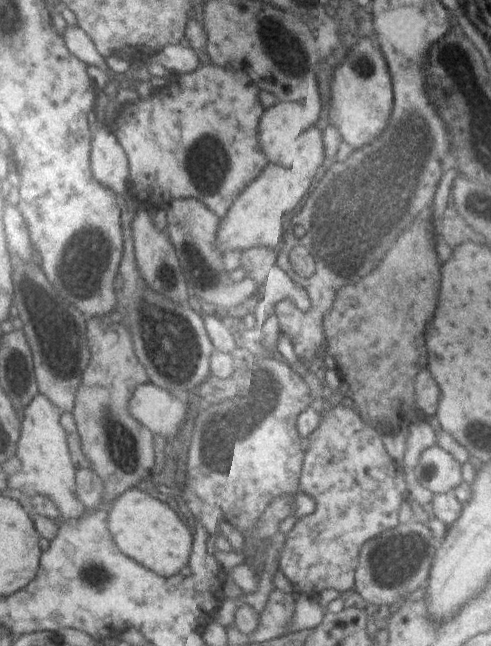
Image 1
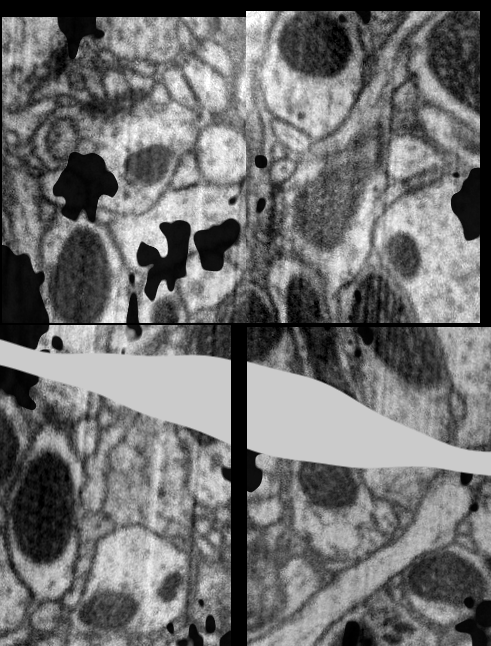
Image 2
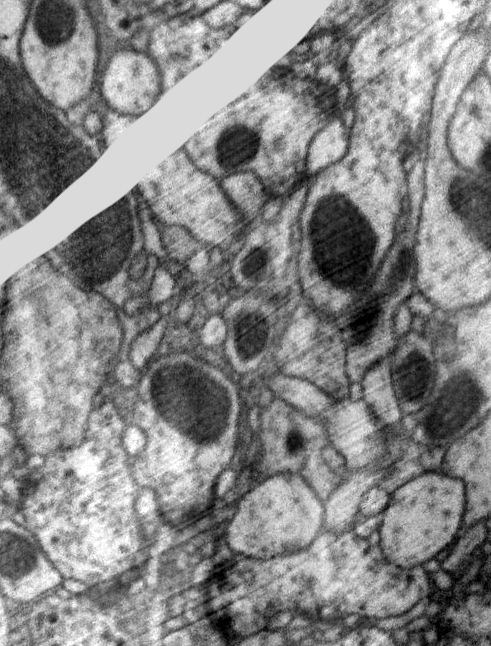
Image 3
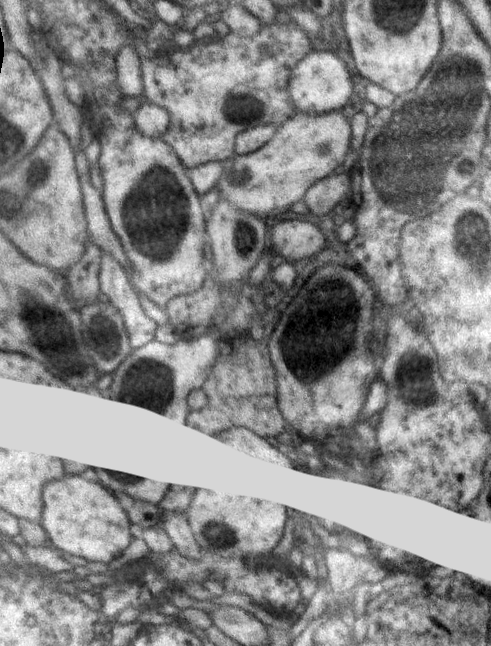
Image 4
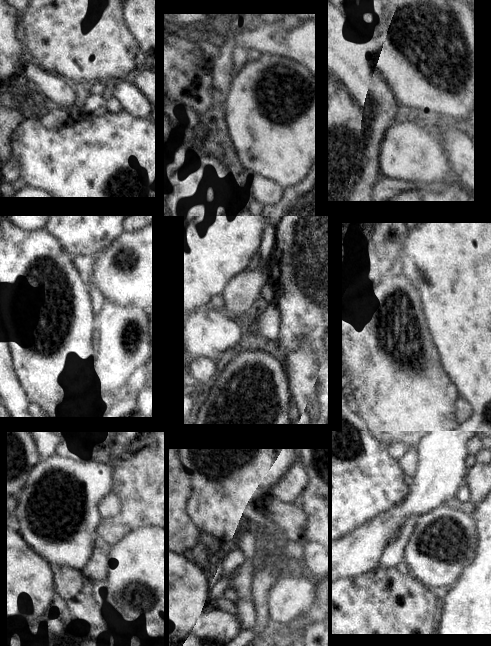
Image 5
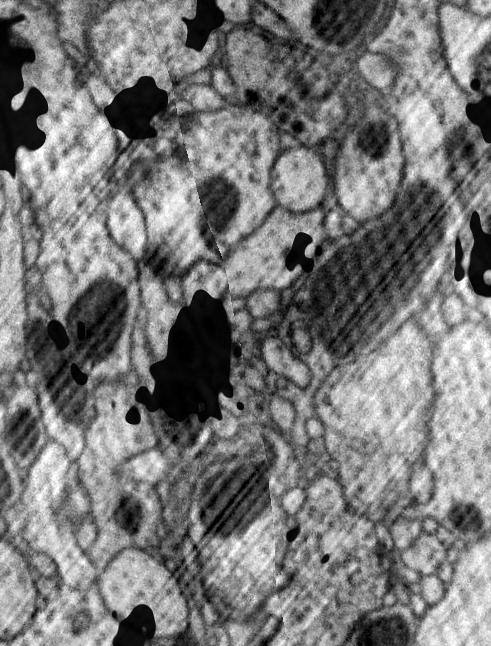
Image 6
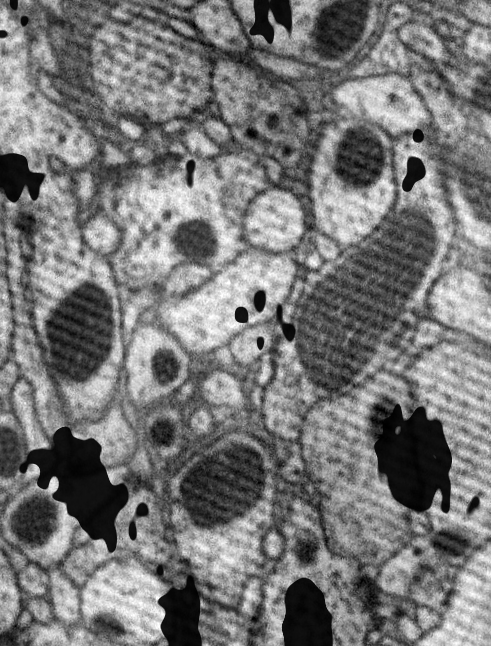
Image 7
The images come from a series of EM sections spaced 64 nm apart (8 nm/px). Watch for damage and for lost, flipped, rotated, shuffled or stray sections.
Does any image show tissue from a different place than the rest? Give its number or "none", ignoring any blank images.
none

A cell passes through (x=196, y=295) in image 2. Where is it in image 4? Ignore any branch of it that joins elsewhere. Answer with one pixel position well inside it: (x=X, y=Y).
(x=295, y=241)

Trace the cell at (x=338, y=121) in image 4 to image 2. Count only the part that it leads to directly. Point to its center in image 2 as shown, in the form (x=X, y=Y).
(x=197, y=219)

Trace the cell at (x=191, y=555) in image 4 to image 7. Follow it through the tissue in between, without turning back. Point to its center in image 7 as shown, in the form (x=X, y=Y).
(x=65, y=600)

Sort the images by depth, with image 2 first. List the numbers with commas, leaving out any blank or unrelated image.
2, 5, 4, 7, 3, 6, 1

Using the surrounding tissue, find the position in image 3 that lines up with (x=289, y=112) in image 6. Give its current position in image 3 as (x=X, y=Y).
(x=142, y=11)

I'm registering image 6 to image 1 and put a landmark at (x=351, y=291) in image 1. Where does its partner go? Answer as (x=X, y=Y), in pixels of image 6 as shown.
(x=350, y=369)

